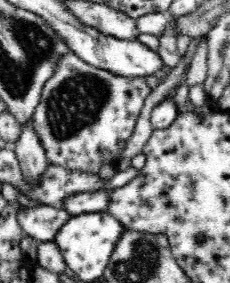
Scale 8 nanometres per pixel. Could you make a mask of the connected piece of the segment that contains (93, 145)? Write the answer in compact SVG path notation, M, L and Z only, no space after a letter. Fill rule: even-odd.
M73 52L61 56L56 61L56 71L44 83L40 102L31 117L49 166L63 165L69 172L77 170L85 174L99 174L105 163L114 165L121 151L125 149L125 143L133 135L143 102L149 97L151 90L144 77L123 77L97 69Z

